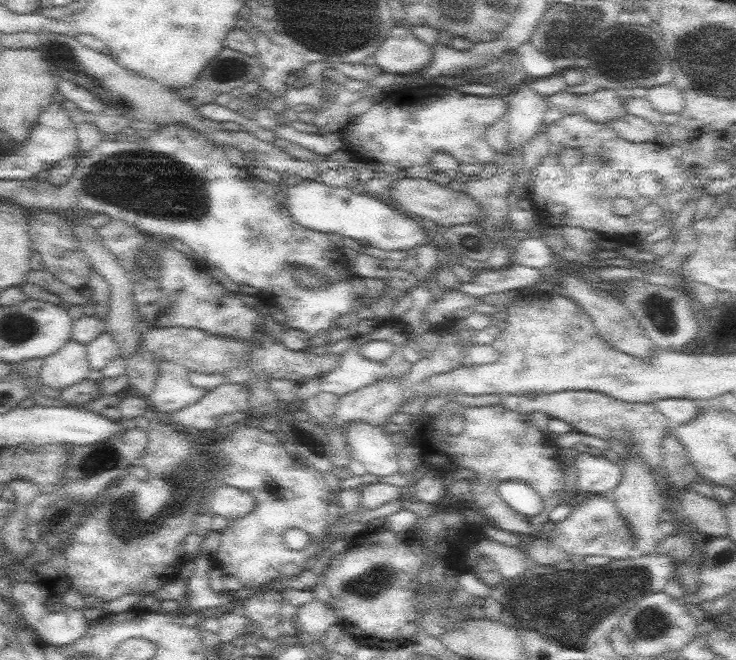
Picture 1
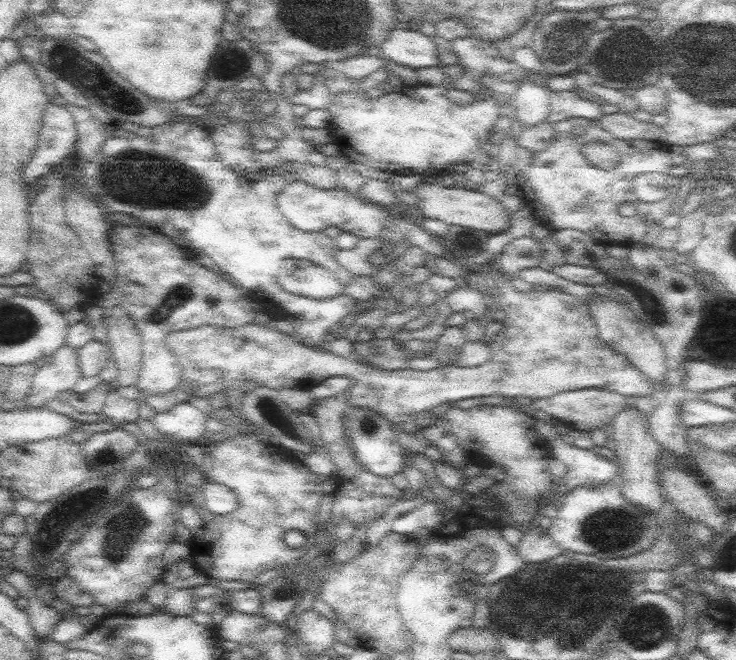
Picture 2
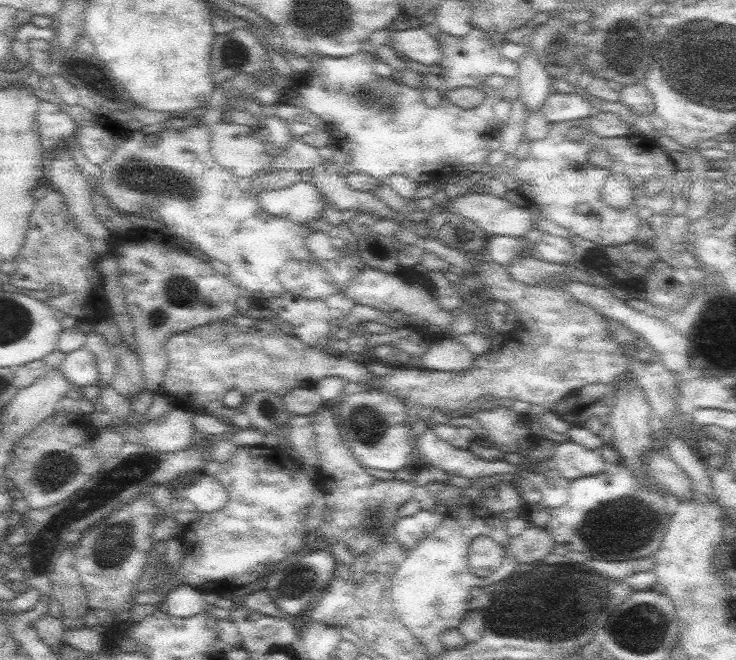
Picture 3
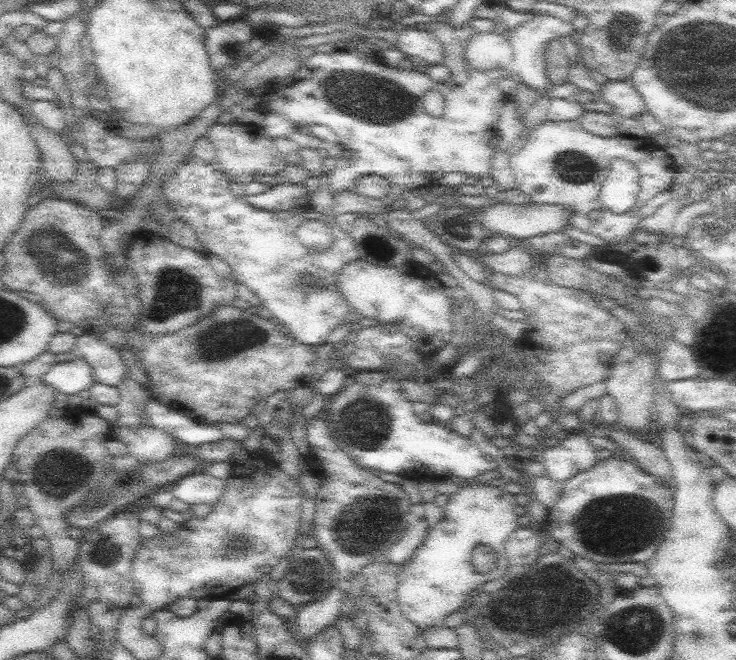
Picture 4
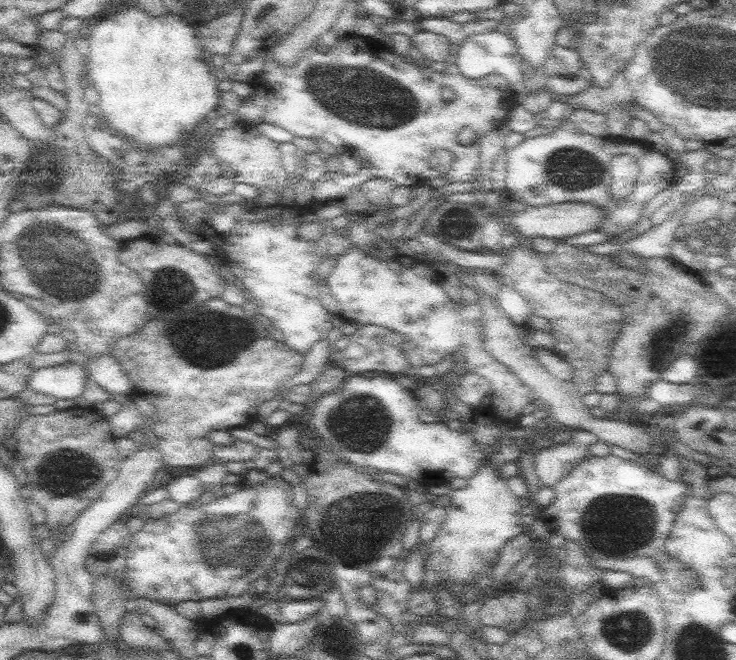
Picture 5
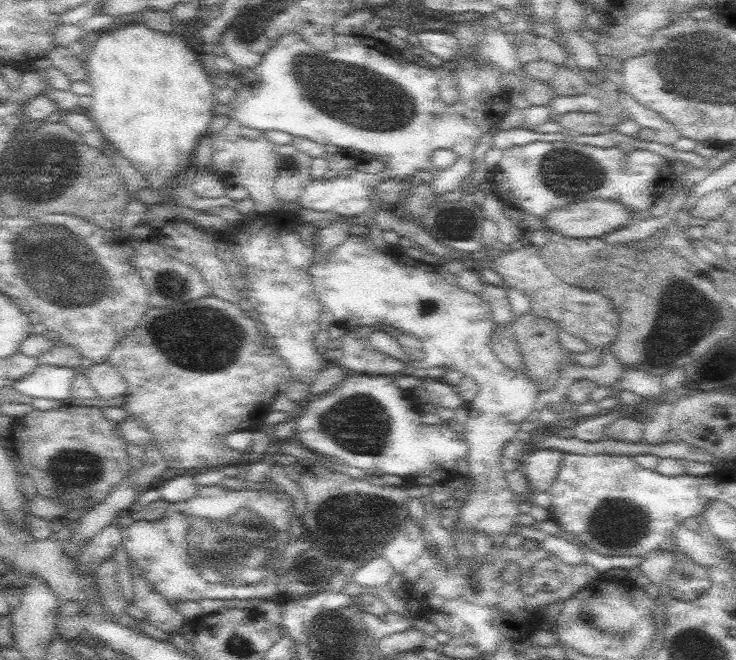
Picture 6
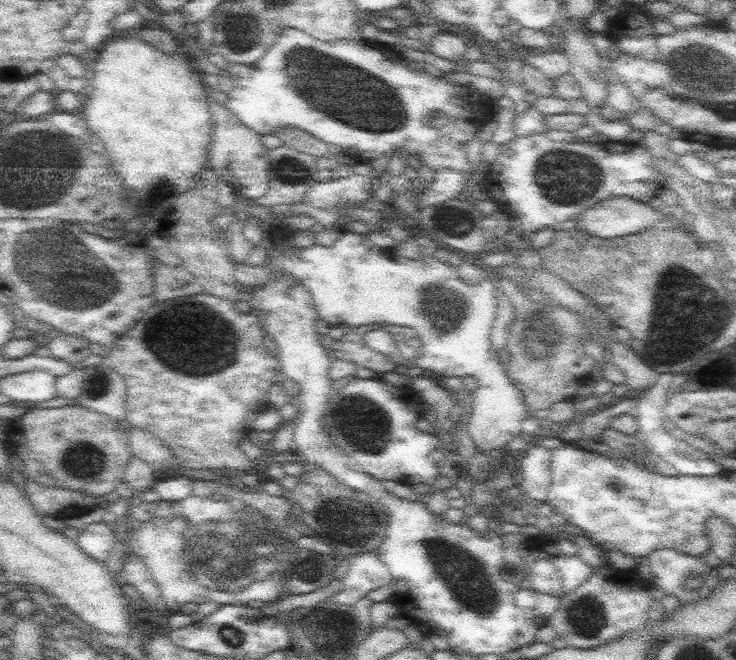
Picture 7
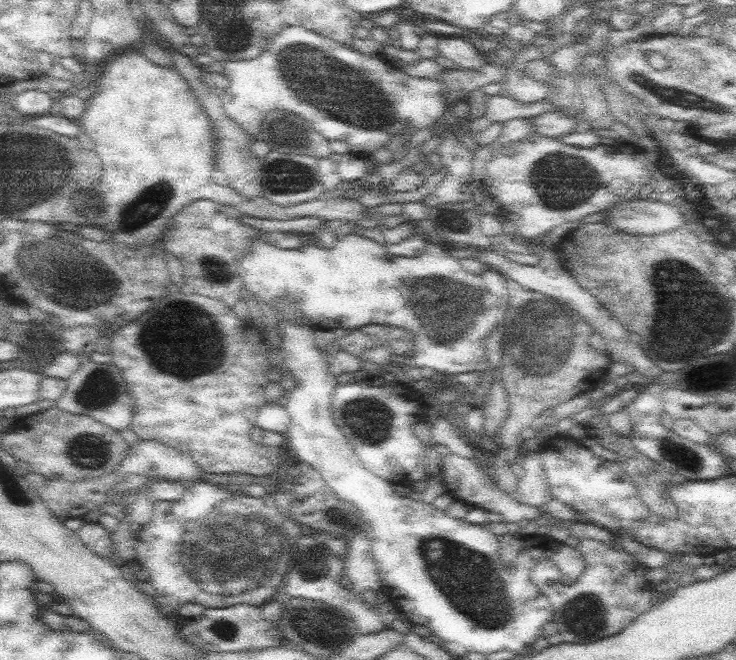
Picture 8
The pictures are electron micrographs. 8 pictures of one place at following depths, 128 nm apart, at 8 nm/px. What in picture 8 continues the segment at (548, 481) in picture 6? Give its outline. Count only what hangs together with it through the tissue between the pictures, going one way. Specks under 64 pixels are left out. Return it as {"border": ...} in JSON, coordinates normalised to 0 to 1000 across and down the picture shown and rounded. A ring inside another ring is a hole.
{"border":[[[735,682],[713,689],[711,708],[713,714],[702,739],[702,756],[708,762],[739,771],[751,755],[738,708]]]}

